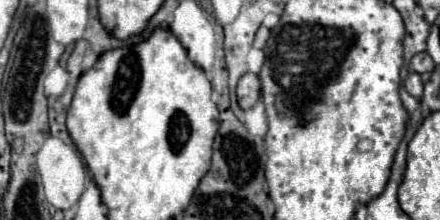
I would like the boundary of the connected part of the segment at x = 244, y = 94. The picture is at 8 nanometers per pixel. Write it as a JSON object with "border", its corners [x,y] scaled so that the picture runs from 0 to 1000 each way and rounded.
{"border":[[[555,341],[545,368],[541,368],[541,477],[550,495],[568,495],[577,486],[577,468],[586,459],[591,441],[591,359],[582,341]]]}

